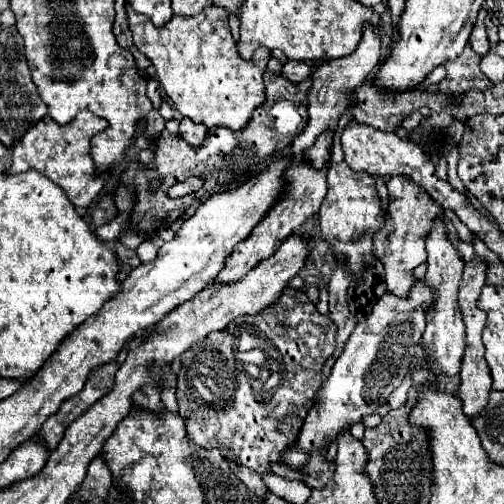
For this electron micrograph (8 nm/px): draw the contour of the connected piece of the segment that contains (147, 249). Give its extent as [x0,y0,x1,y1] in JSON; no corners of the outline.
[136,240,157,263]

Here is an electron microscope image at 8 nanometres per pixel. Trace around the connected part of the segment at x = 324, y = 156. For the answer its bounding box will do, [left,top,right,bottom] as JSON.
[306,133,332,167]

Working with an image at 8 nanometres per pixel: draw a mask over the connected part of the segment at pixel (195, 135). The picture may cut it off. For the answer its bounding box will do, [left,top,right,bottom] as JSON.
[180,119,206,145]

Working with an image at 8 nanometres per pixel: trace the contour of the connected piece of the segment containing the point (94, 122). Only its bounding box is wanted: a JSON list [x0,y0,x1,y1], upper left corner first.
[10,111,108,207]

